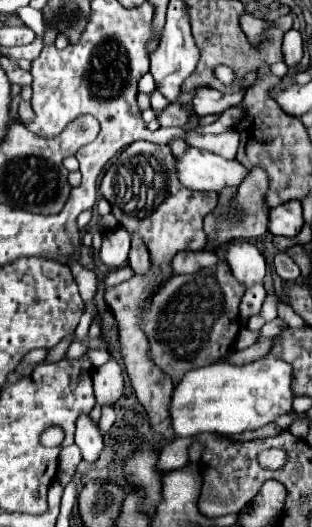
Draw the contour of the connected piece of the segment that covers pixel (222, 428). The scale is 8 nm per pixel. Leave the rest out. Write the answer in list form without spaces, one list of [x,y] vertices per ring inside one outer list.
[[[263,356],[251,364],[245,366],[231,366],[225,362],[209,364],[205,368],[195,368],[193,372],[187,372],[183,380],[175,386],[171,404],[169,404],[169,416],[175,436],[191,438],[205,432],[215,434],[241,434],[245,430],[257,430],[265,424],[269,424],[275,416],[287,414],[291,410],[293,392],[289,388],[291,384],[291,368],[283,360],[275,360],[271,356]]]

